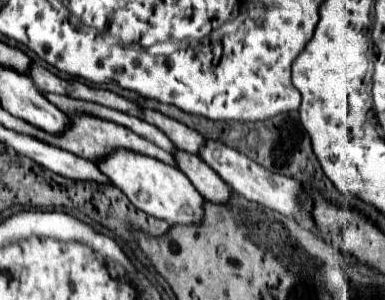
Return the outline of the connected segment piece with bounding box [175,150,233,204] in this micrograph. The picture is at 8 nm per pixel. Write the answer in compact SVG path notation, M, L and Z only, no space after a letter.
M181 152L175 154L177 162L179 162L179 170L191 180L191 184L201 192L201 196L213 204L227 204L231 202L233 190L227 182L221 180L221 176L209 166L205 164L199 156L195 154L187 154Z

